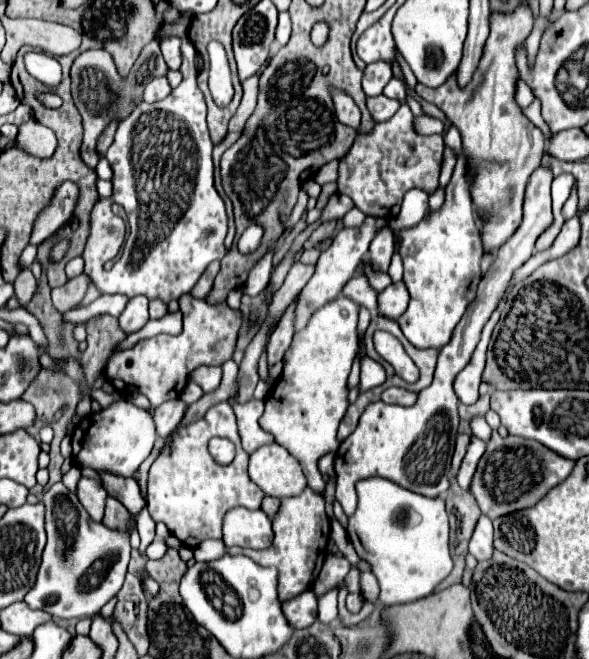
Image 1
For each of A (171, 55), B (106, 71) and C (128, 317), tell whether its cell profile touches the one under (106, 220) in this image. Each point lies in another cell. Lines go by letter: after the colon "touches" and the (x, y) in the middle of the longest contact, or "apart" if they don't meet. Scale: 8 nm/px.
A: touches (181, 53)
B: touches (131, 112)
C: touches (139, 295)

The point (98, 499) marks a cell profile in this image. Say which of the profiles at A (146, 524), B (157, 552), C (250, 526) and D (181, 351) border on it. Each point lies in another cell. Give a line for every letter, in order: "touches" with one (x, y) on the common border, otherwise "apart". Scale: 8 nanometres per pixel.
A: apart
B: apart
C: apart
D: apart

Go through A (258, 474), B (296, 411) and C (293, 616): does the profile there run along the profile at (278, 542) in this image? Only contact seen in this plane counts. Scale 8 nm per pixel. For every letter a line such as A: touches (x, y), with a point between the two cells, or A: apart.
A: touches (294, 495)
B: touches (315, 491)
C: touches (297, 595)

